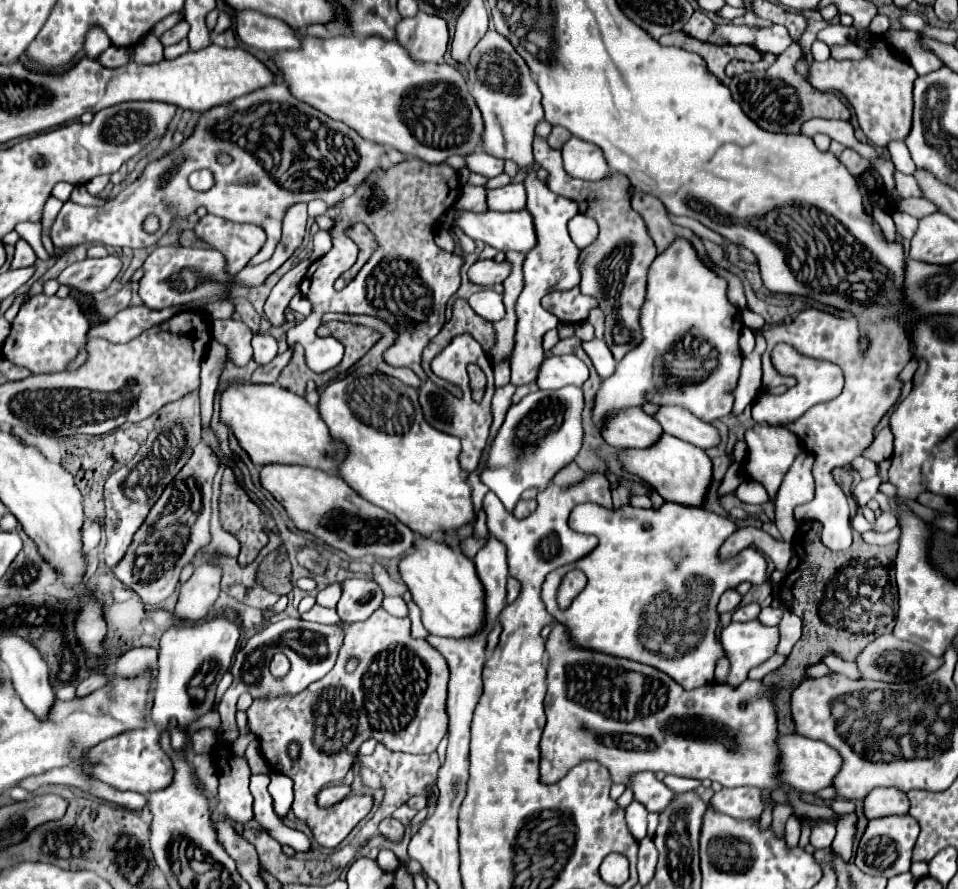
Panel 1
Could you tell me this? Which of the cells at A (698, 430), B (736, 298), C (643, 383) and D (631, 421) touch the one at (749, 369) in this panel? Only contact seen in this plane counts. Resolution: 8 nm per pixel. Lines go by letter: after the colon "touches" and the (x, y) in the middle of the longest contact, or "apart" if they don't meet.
A: apart
B: apart
C: touches (736, 384)
D: apart

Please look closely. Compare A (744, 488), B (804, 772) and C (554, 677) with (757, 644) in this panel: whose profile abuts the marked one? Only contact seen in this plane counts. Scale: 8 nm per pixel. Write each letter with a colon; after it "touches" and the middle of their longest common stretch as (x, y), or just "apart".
A: apart
B: apart
C: touches (737, 685)

